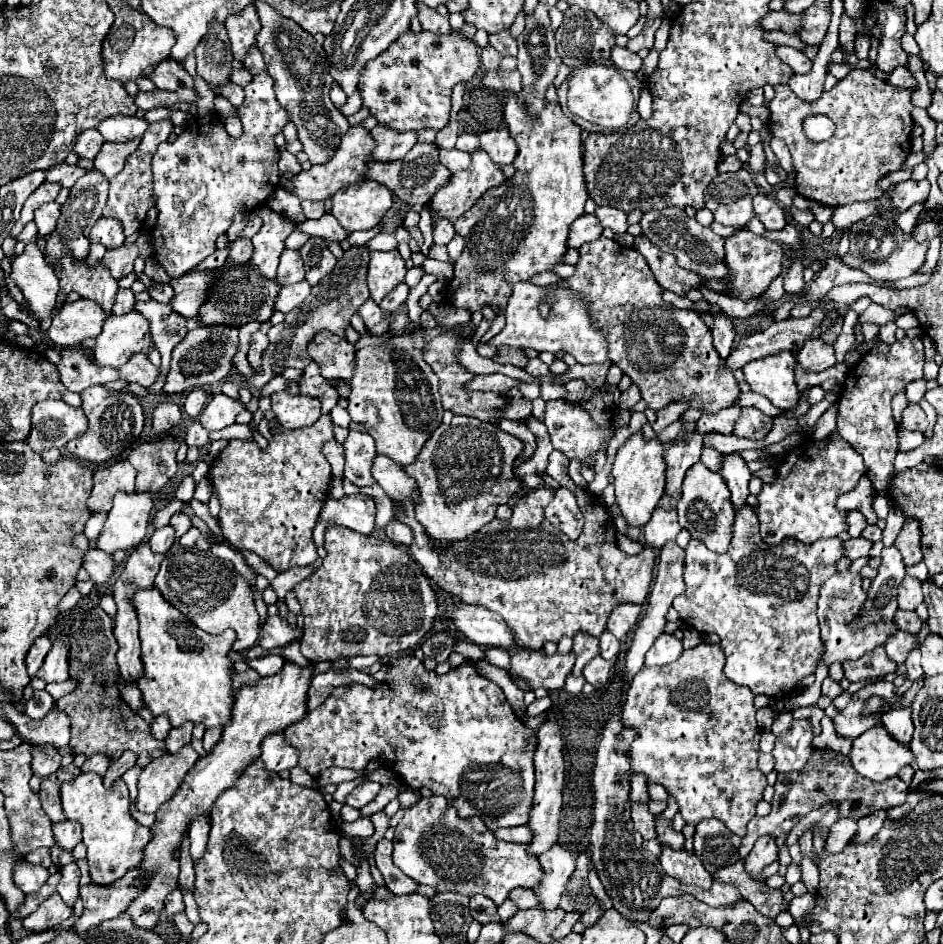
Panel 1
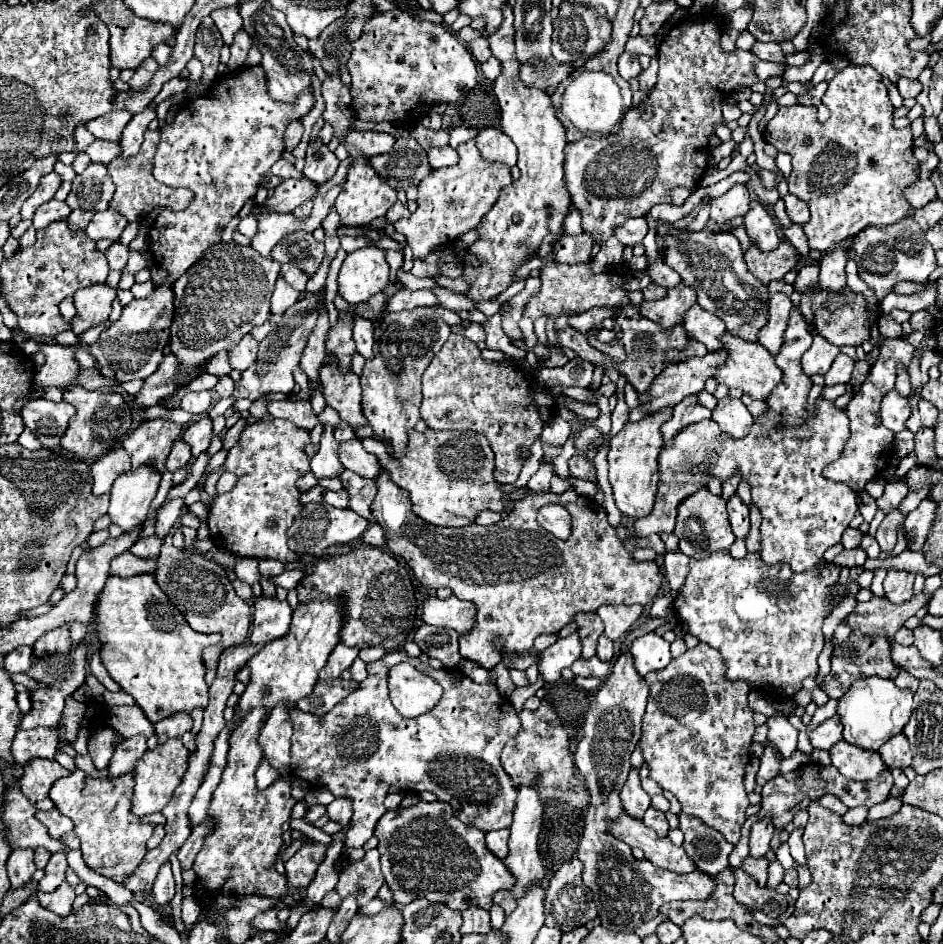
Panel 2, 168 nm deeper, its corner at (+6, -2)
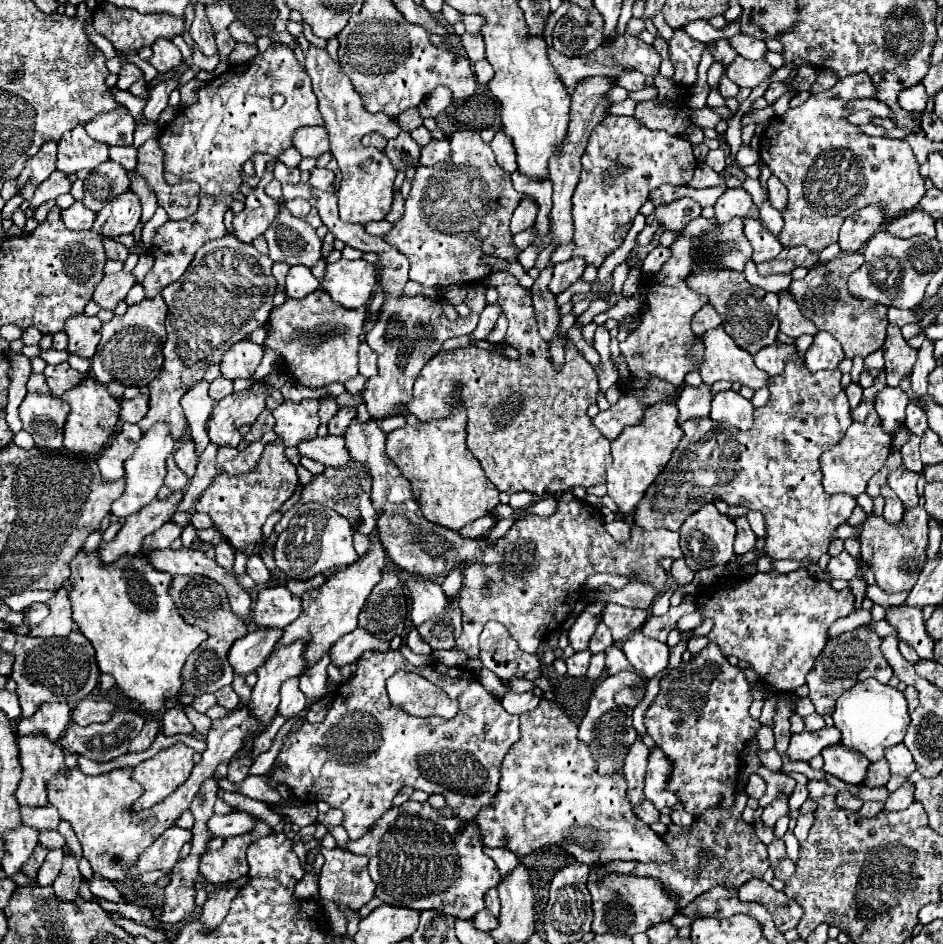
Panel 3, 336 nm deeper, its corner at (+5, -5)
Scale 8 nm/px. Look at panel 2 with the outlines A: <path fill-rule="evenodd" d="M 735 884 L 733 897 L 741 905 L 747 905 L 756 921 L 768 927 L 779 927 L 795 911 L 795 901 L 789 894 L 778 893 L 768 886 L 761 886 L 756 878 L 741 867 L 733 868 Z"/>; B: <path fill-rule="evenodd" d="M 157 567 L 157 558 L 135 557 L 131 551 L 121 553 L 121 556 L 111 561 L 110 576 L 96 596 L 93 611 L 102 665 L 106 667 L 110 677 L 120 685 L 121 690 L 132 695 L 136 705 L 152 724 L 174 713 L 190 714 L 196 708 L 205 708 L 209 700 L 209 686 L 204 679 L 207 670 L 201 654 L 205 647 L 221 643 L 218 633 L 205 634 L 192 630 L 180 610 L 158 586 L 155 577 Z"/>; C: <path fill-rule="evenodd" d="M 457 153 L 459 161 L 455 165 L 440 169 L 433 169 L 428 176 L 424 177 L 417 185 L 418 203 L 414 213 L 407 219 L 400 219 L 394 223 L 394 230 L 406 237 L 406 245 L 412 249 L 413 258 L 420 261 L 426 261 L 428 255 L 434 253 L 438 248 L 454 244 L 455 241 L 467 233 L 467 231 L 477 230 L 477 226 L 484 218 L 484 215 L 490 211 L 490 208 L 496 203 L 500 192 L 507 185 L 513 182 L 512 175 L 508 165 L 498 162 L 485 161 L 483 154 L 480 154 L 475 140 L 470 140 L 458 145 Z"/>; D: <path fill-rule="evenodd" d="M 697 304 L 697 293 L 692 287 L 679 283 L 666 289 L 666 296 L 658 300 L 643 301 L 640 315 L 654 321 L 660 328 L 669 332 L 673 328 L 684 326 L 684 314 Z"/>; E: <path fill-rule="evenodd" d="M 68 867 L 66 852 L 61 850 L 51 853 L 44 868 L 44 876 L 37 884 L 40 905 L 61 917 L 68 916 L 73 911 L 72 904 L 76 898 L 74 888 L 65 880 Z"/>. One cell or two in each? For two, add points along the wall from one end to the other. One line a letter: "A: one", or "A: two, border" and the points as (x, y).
A: one
B: two, border (154, 574), (144, 572), (127, 577), (110, 576)
C: one
D: one
E: two, border (65, 880), (51, 890), (37, 891)

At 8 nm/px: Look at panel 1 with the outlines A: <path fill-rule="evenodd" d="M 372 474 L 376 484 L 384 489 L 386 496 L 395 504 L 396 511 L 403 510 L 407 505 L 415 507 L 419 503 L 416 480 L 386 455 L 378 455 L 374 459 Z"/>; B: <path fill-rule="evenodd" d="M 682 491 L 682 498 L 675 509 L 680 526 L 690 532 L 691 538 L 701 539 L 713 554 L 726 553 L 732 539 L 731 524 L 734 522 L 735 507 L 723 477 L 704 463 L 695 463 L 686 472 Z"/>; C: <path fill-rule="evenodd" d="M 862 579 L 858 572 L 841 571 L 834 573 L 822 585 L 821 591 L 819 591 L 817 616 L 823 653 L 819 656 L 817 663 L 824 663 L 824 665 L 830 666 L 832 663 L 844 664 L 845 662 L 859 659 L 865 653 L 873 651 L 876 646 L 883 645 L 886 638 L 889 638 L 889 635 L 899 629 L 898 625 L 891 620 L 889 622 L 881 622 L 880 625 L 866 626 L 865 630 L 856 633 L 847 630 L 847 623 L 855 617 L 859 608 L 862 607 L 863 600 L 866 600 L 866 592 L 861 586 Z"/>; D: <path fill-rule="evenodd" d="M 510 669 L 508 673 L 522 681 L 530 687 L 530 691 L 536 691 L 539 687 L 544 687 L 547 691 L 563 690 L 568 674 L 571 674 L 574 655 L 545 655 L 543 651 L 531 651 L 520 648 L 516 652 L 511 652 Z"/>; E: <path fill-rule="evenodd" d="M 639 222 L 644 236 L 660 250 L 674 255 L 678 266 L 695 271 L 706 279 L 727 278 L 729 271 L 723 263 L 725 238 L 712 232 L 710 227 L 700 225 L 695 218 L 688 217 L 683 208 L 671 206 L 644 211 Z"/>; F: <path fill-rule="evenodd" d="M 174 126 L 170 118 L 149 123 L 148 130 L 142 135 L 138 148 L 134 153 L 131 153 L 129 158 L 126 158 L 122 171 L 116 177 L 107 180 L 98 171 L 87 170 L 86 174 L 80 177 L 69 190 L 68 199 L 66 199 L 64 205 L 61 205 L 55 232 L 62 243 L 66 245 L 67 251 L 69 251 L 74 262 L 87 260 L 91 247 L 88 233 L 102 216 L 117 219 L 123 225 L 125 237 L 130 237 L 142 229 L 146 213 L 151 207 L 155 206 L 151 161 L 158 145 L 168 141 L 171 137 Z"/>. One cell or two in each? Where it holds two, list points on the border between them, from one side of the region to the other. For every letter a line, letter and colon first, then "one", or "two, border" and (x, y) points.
A: one
B: one
C: one
D: one
E: one
F: two, border (109, 180), (105, 203), (101, 211), (102, 215)

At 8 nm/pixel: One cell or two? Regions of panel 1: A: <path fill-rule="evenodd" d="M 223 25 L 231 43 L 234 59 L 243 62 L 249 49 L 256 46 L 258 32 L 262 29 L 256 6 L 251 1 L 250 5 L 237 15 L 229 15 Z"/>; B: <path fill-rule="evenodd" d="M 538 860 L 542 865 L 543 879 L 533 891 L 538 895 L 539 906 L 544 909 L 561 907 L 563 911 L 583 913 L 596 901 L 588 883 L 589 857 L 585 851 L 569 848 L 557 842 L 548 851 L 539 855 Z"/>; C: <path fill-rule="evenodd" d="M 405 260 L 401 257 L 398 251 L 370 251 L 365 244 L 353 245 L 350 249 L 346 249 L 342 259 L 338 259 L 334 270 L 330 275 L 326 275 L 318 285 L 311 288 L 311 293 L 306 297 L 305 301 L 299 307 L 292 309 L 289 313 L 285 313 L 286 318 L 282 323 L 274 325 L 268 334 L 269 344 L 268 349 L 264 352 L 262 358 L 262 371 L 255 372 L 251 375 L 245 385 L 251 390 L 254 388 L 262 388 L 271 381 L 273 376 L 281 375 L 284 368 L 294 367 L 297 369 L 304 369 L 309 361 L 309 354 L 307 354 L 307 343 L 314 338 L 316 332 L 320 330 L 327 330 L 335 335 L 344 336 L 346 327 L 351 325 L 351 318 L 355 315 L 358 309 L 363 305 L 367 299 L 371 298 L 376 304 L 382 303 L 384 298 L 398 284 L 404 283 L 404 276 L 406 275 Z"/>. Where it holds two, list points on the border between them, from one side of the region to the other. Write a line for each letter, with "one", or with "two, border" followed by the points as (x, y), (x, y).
A: one
B: two, border (582, 851), (577, 856), (575, 868), (565, 885), (565, 890), (561, 894), (559, 906)
C: two, border (371, 251), (366, 276), (370, 297)

